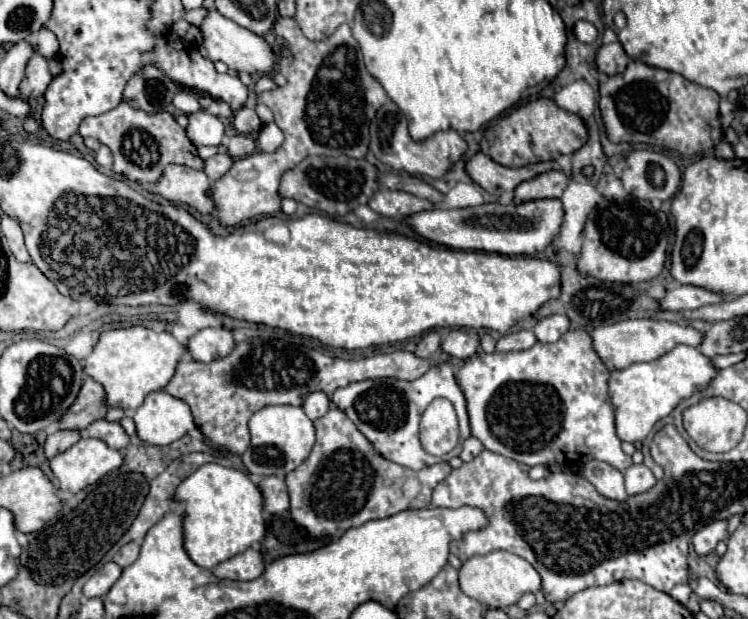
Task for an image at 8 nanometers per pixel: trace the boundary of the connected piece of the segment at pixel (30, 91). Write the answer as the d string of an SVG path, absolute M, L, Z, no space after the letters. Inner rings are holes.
M36 51L26 65L26 75L20 83L20 95L26 99L40 99L50 81L52 75L48 71L48 61Z

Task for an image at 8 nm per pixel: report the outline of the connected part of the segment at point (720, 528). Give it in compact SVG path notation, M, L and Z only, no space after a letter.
M714 521L714 523L702 527L702 529L694 535L694 539L692 539L696 553L698 553L698 555L708 555L708 553L712 553L712 551L716 549L718 541L722 541L722 539L728 537L726 525L728 525L728 521Z

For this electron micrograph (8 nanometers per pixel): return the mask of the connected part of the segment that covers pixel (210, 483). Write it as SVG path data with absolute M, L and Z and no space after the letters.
M206 463L176 487L174 499L184 505L184 549L204 569L214 569L218 563L246 551L252 543L262 541L266 533L260 489L244 471Z

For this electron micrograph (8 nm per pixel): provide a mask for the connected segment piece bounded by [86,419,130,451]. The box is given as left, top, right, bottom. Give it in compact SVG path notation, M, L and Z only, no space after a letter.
M104 419L94 421L88 429L86 429L88 437L94 439L102 439L108 447L114 447L116 451L124 451L124 447L130 443L126 431L120 427L120 423L108 423Z

